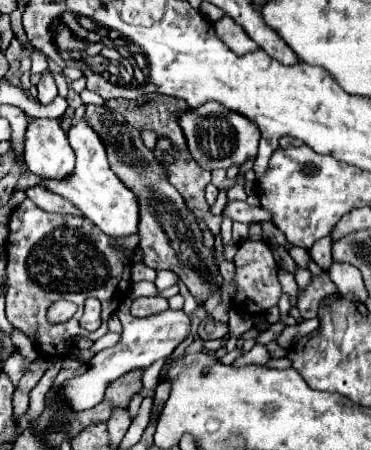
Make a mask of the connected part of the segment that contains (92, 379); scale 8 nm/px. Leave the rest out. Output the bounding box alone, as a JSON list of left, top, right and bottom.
[61,300,191,410]

